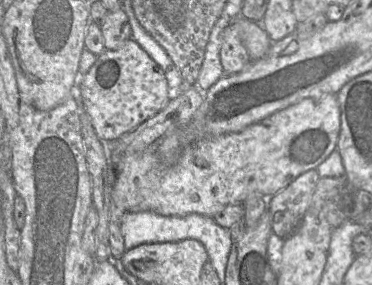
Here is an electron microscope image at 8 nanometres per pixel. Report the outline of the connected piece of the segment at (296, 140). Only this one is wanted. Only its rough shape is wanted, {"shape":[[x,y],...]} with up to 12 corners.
{"shape":[[336,94],[303,99],[173,163],[116,156],[124,212],[214,217],[272,197],[336,149]]}

